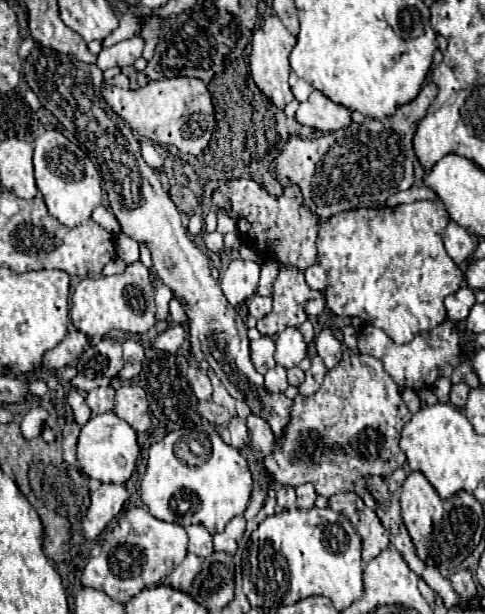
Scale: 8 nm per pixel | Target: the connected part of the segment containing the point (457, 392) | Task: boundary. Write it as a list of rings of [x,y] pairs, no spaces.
[[[460,382],[460,384],[454,384],[452,386],[452,392],[450,392],[450,404],[456,406],[456,408],[464,408],[466,406],[466,400],[468,400],[468,384]]]

